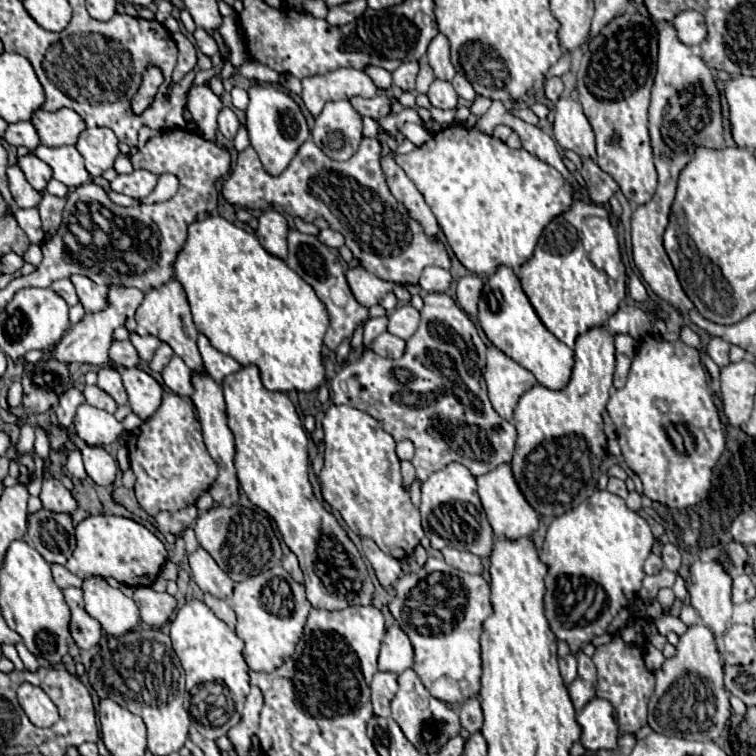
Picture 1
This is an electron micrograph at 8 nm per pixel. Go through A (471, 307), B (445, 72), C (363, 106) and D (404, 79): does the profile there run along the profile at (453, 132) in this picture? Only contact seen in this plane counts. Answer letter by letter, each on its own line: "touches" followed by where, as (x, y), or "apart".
A: touches (477, 274)
B: apart
C: apart
D: apart

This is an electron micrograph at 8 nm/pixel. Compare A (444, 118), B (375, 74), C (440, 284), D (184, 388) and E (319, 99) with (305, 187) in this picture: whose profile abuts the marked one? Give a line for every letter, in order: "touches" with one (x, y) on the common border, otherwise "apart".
A: apart
B: apart
C: touches (431, 265)
D: apart
E: apart

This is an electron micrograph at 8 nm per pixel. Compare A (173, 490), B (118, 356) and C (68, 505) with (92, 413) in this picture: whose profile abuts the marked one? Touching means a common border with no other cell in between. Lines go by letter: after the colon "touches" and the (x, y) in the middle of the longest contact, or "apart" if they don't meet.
A: touches (137, 427)
B: apart
C: apart

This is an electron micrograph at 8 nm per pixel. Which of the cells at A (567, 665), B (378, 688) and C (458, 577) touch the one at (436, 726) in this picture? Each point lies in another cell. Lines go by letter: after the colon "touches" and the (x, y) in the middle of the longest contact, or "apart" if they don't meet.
A: apart
B: touches (393, 695)
C: touches (427, 688)

